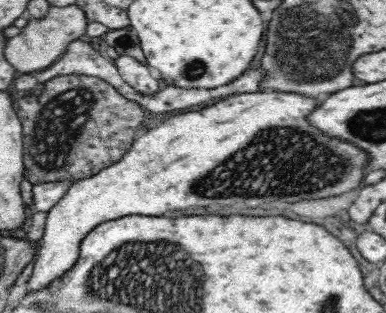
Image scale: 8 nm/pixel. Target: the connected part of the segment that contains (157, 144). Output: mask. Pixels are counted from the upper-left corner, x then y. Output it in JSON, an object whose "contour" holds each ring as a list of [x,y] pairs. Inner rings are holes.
{"contour":[[[249,92],[249,94],[229,96],[199,112],[187,112],[159,120],[155,128],[147,130],[131,144],[131,148],[121,160],[99,170],[89,178],[73,182],[69,186],[69,192],[55,204],[55,208],[47,212],[45,234],[41,238],[43,246],[39,248],[35,268],[29,280],[29,294],[47,288],[49,284],[53,284],[53,280],[61,280],[61,276],[65,276],[65,272],[69,272],[79,260],[81,240],[97,226],[111,220],[119,220],[125,216],[161,216],[165,210],[177,210],[189,206],[215,206],[215,204],[231,206],[235,202],[243,202],[255,208],[261,206],[263,202],[279,202],[279,200],[293,204],[299,200],[341,196],[345,192],[357,190],[367,174],[365,166],[369,164],[369,156],[351,142],[329,138],[321,134],[317,128],[311,128],[307,116],[317,106],[319,106],[317,100],[295,92]],[[269,126],[287,126],[287,128],[263,130]],[[275,164],[285,164],[285,172]]]}

